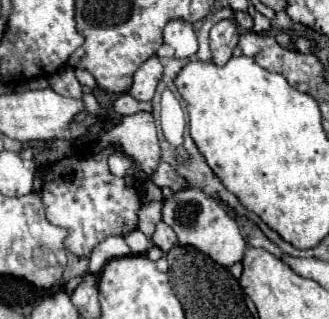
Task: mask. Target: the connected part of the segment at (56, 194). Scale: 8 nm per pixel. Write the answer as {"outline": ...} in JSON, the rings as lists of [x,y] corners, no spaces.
{"outline":[[[106,148],[100,154],[88,158],[64,158],[44,172],[42,202],[46,206],[46,216],[52,224],[68,230],[66,248],[76,256],[90,256],[94,246],[104,238],[114,234],[124,236],[134,230],[138,222],[136,214],[142,192],[130,176],[116,178],[108,172],[108,152],[112,152],[112,148]]]}

